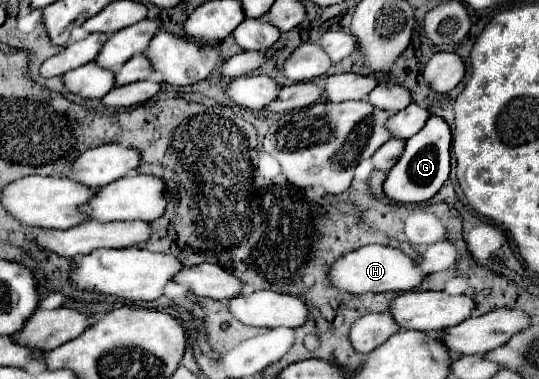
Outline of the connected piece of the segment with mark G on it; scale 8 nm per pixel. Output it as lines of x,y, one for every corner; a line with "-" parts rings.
431,116
425,122
425,126
405,142
403,154
399,156
397,164
389,170
383,182
383,192
389,200
401,204
427,202
441,190
441,186
449,178
449,166
451,166
451,130
445,120

